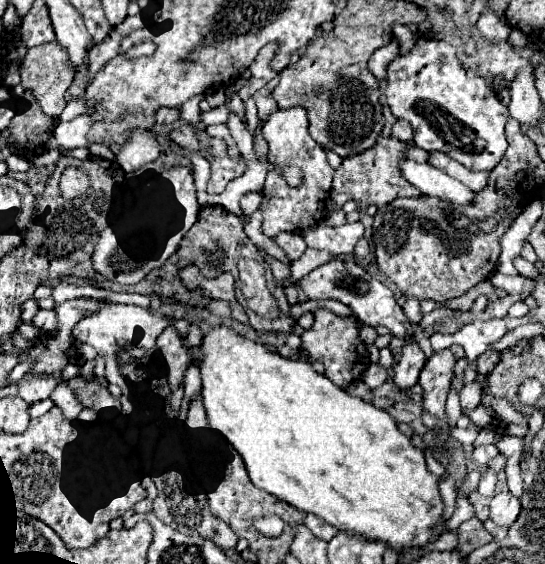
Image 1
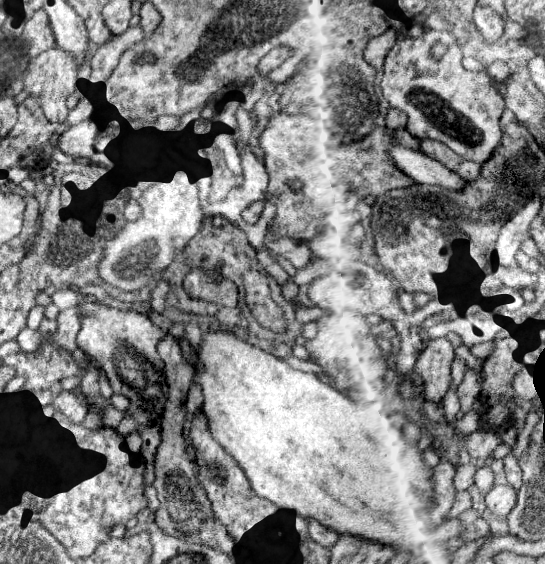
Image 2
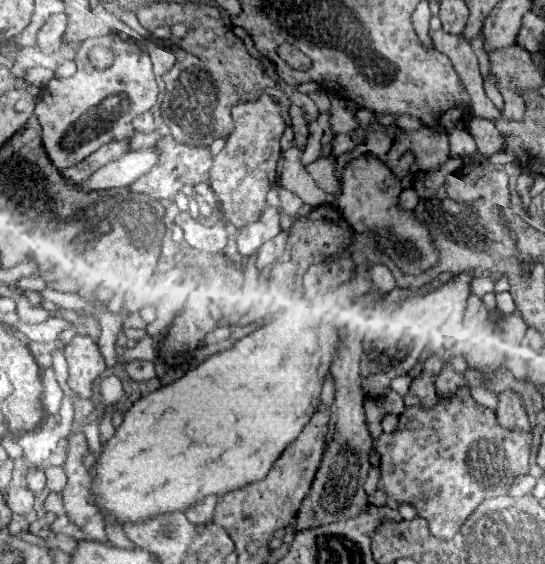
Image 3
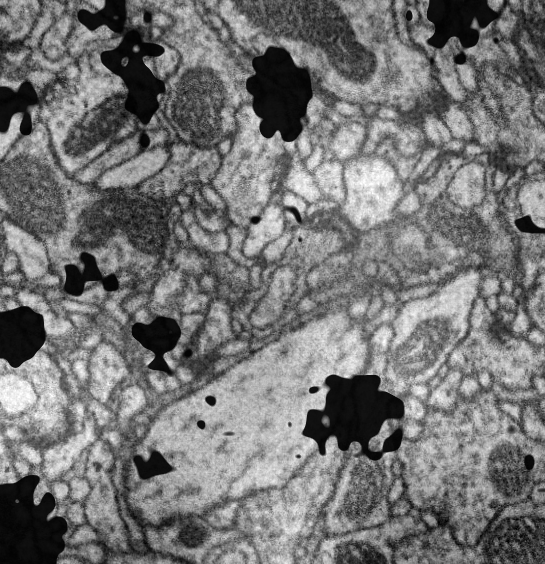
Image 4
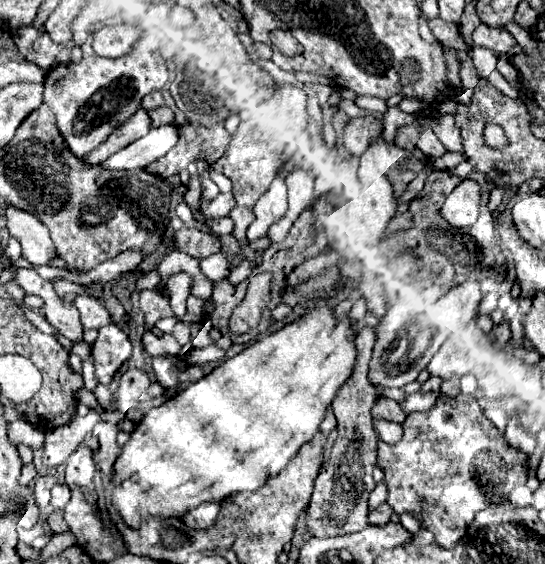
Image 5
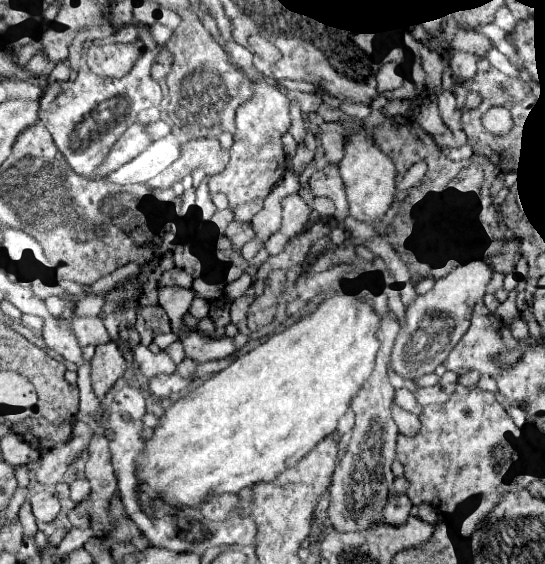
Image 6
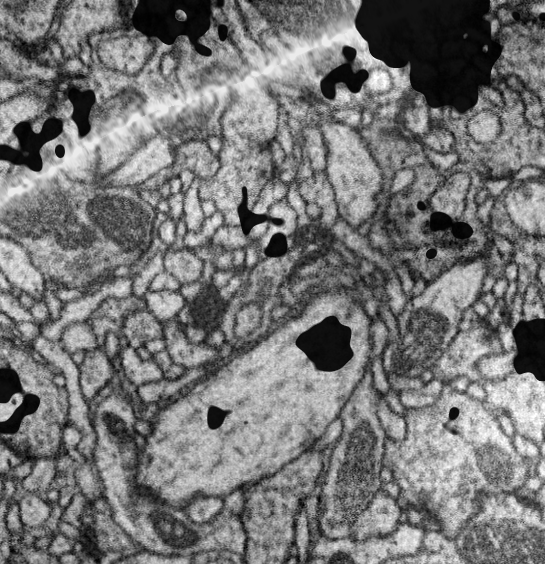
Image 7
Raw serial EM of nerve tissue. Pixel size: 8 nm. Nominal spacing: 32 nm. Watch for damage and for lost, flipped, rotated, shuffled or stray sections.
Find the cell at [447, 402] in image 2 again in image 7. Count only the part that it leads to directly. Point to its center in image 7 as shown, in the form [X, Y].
[40, 479]

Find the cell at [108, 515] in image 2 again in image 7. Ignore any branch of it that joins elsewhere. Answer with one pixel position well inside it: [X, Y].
[453, 451]

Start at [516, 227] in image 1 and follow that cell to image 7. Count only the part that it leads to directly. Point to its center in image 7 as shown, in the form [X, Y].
[9, 258]

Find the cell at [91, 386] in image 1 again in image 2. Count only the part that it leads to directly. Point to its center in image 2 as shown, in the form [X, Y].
[113, 417]

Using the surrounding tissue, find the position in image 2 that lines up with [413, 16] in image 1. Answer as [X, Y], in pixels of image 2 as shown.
[411, 7]

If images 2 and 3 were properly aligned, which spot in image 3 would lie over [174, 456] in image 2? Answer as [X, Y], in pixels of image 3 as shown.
[349, 438]

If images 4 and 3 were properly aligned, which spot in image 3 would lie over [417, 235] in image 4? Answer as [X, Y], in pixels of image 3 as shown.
[413, 232]

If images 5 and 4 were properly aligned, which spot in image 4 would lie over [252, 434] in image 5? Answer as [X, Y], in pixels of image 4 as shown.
[271, 428]

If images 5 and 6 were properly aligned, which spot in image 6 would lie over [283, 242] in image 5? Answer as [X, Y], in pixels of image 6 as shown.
[279, 260]

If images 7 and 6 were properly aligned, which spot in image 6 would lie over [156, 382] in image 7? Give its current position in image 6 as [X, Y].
[167, 376]

